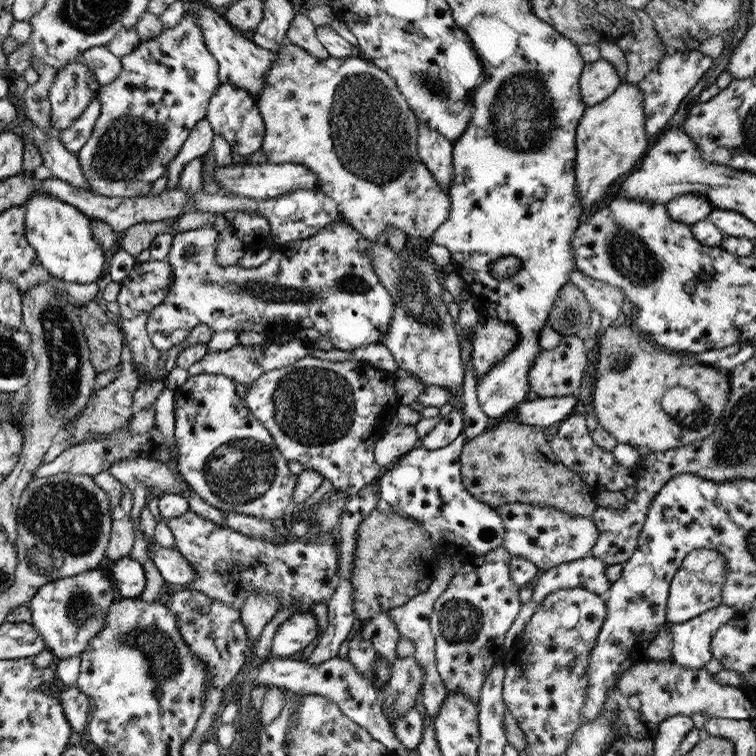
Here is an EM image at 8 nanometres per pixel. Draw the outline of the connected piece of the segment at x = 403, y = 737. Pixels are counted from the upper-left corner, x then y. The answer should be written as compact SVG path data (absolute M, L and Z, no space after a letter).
M420 706L408 709L401 717L396 717L393 728L396 738L404 745L406 750L416 750L420 744L423 728L427 723L426 716Z

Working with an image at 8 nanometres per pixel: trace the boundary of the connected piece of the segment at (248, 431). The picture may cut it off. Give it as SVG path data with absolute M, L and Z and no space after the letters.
M224 375L190 376L180 388L175 390L174 415L176 416L174 434L178 447L177 467L179 474L189 484L192 491L200 496L200 498L203 498L210 506L214 506L218 510L247 514L248 516L254 516L265 521L280 520L280 518L284 518L284 512L286 512L288 505L293 502L297 476L292 474L288 461L278 450L271 434L264 428L264 425L255 420L255 417L249 413L248 408L244 405L243 400L236 393L235 382Z

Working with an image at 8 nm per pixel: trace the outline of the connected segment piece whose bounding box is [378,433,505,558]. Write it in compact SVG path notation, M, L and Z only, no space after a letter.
M460 433L454 442L436 450L428 450L418 445L391 466L385 467L378 477L378 482L380 496L400 513L408 514L420 522L431 536L432 542L436 544L439 555L448 554L448 556L468 558L483 556L501 548L505 539L505 526L496 509L474 498L462 484L460 455L466 443L464 440L465 435Z

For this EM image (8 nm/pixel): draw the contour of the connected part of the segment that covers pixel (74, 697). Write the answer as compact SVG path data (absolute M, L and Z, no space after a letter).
M63 687L57 694L61 700L66 720L76 732L82 732L88 726L88 714L90 714L89 696L76 687Z

